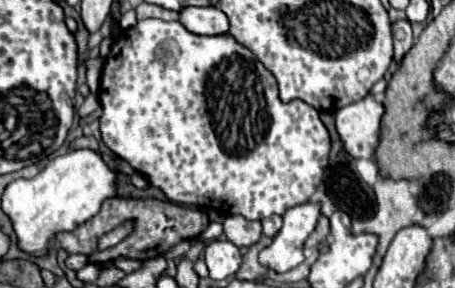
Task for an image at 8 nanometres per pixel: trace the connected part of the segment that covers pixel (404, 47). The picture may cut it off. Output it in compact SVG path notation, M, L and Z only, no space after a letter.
M407 19L393 23L393 43L395 43L395 61L399 63L405 57L405 53L413 47L411 23Z

